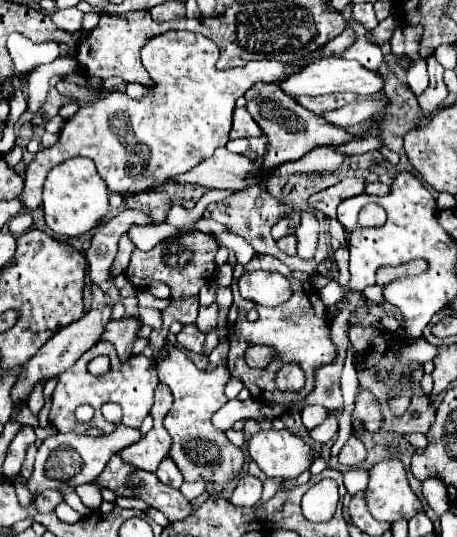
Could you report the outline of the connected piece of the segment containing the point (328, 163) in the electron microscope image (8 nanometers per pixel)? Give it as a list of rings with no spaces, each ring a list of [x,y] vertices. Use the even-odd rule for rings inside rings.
[[[318,147],[314,151],[310,151],[308,155],[304,155],[298,161],[292,163],[284,163],[280,165],[274,173],[278,175],[290,175],[290,173],[324,173],[324,171],[336,171],[340,167],[340,163],[346,157],[336,153],[334,147]]]

